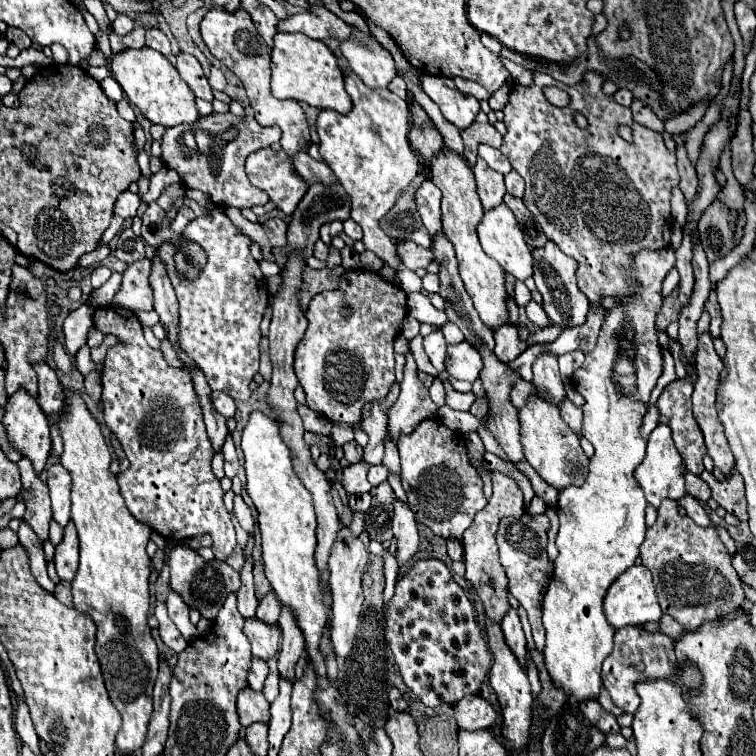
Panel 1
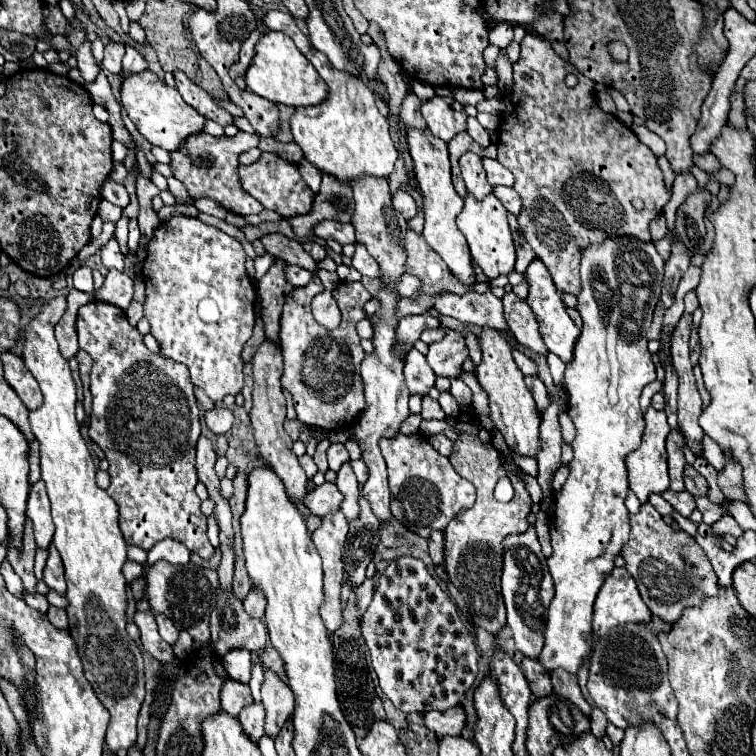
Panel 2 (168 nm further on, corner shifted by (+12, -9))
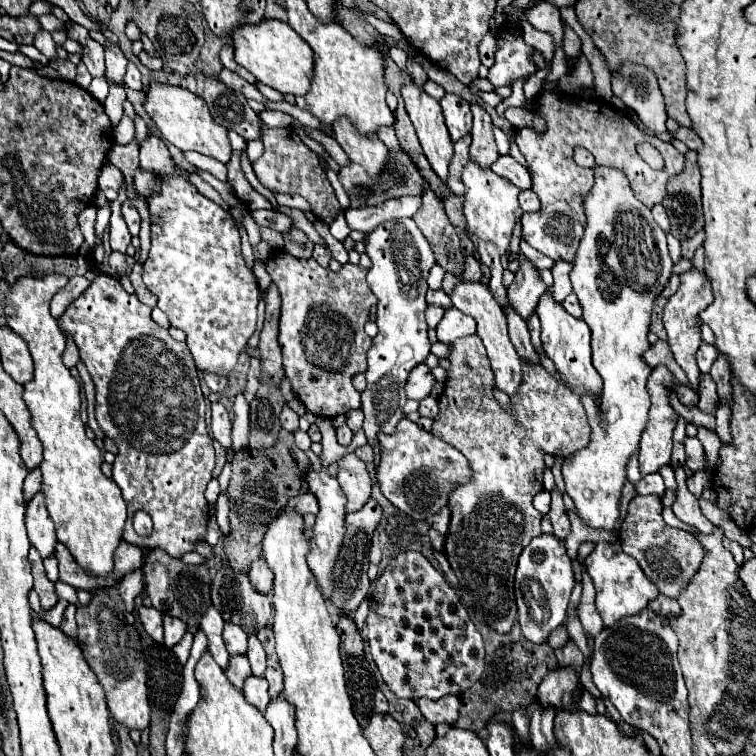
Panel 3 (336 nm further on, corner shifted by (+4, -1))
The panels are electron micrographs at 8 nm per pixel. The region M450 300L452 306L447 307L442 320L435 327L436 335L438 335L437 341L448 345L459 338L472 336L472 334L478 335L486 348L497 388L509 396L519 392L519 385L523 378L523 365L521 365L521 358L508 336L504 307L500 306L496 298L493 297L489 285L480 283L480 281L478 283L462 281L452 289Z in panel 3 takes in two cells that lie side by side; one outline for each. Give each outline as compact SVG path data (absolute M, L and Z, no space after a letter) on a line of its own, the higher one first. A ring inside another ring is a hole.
M462 281L458 283L450 293L450 300L452 306L461 309L463 313L472 316L476 320L476 335L480 337L484 347L487 351L487 357L490 360L490 366L495 375L496 386L500 390L507 393L509 396L519 392L519 385L523 378L523 365L521 365L521 358L510 341L508 336L506 316L504 314L503 306L498 304L496 298L493 297L489 285L486 283L478 283L470 281Z
M448 306L444 311L444 316L435 327L437 341L452 344L454 340L472 336L476 333L476 320L472 316L463 313L455 306Z

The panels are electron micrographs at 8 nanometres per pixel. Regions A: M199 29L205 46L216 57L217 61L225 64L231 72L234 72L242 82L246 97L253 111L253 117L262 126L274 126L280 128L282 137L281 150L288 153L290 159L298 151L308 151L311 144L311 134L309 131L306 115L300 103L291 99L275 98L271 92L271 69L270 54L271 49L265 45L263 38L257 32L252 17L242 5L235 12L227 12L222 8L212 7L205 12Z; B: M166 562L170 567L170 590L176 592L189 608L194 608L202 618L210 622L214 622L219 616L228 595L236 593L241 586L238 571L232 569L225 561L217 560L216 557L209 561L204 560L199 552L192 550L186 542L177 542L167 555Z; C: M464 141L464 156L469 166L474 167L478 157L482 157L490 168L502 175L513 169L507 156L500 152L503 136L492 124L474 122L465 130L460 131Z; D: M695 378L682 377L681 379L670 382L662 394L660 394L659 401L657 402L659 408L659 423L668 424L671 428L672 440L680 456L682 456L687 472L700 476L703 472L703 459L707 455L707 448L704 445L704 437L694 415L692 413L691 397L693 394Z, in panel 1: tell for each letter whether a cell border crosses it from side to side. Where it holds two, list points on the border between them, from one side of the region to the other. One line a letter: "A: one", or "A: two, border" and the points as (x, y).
A: one
B: one
C: two, border (498, 148), (481, 143), (476, 148), (479, 156)
D: one

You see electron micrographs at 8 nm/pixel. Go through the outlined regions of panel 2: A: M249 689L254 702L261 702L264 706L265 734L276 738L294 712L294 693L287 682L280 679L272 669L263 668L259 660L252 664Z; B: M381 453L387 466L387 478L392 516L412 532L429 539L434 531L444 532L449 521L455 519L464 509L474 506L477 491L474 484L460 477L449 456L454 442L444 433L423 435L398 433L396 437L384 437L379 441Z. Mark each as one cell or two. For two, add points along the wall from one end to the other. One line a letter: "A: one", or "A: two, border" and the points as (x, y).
A: two, border (264, 668), (262, 672), (263, 681), (260, 687), (261, 701)
B: two, border (428, 436), (427, 440), (441, 454), (448, 457)

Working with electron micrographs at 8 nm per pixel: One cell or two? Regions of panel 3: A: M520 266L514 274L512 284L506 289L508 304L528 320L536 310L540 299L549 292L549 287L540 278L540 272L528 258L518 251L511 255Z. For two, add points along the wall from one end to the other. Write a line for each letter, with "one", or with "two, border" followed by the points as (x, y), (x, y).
A: one

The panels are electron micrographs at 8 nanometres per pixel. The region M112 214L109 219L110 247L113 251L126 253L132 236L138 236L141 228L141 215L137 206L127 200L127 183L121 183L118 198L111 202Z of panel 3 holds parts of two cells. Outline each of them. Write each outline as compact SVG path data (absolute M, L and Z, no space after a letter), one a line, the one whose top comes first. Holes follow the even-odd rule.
M125 181L121 183L118 198L111 202L112 214L109 219L109 245L113 251L125 254L126 248L130 245L132 234L130 234L130 230L128 230L120 212L121 202L124 202L124 200L127 200L127 183Z
M124 200L121 202L120 212L130 234L138 236L141 228L141 215L138 213L137 206L130 200Z

